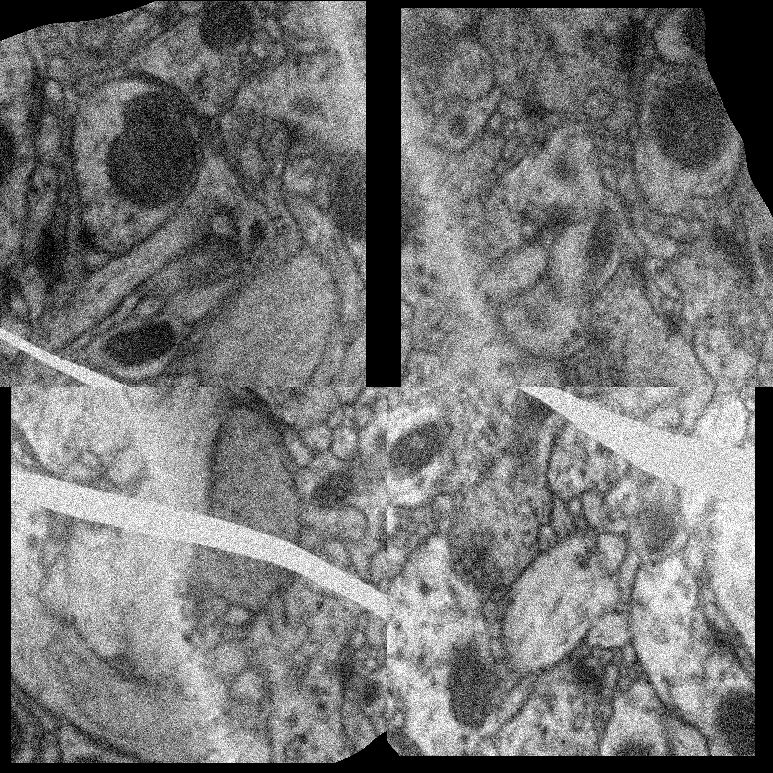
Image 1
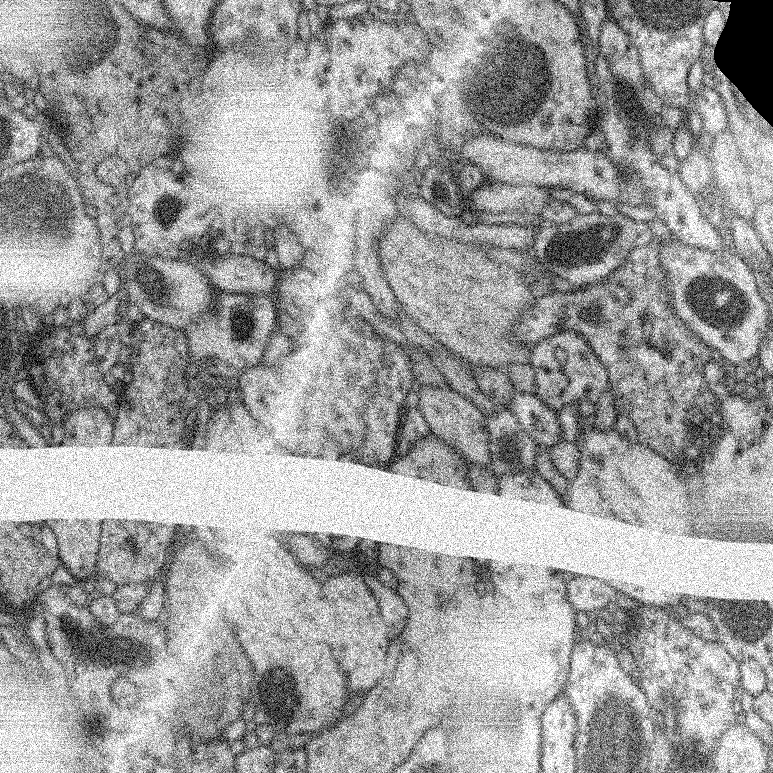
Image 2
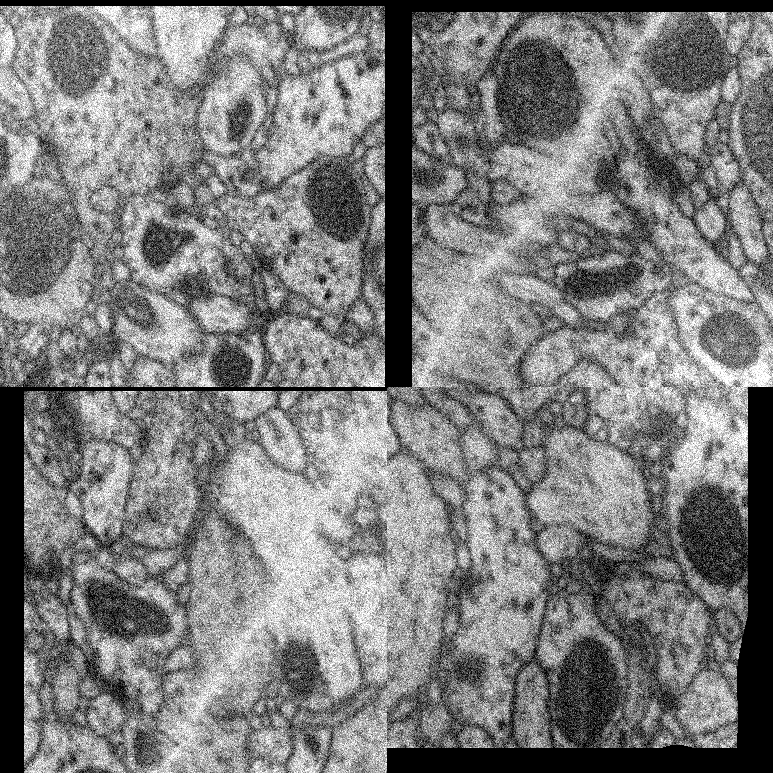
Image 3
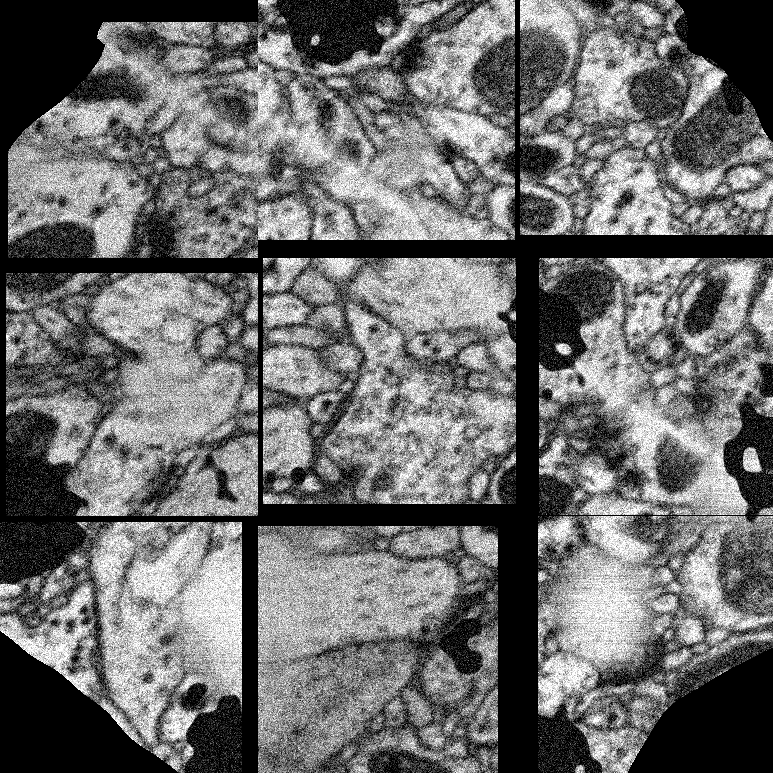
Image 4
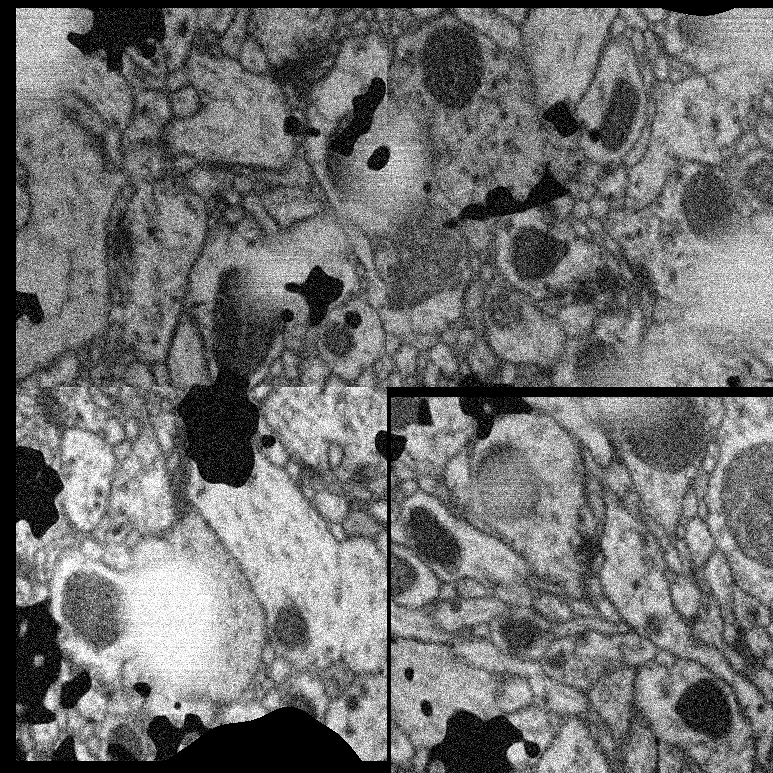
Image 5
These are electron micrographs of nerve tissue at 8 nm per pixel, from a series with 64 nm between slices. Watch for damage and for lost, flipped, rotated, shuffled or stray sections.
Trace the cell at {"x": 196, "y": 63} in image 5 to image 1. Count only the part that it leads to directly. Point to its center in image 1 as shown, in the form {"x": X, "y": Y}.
{"x": 551, "y": 607}

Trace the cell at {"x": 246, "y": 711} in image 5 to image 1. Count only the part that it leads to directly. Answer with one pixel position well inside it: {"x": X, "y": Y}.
{"x": 227, "y": 661}

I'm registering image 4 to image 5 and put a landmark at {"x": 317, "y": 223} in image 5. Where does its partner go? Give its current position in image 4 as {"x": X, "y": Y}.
{"x": 35, "y": 331}

